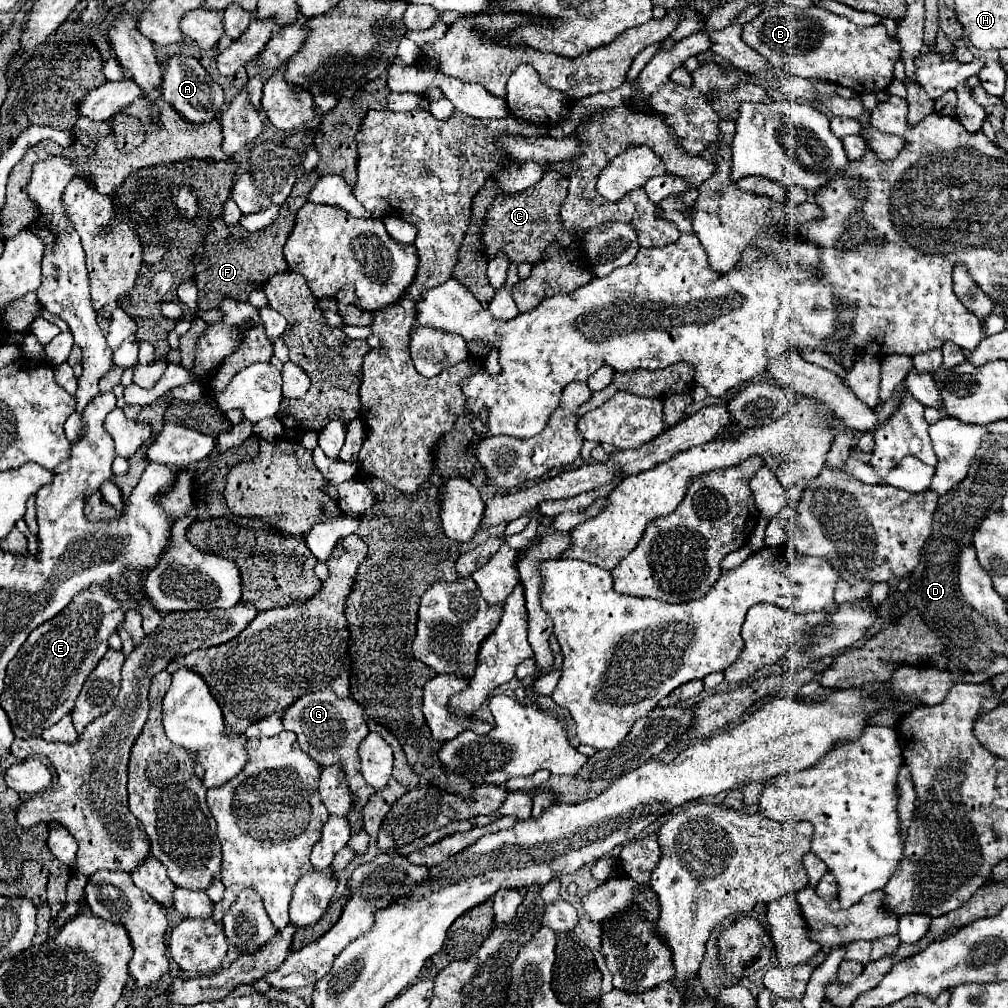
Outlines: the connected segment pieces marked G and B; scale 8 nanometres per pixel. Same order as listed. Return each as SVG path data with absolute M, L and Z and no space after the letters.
M332 691L308 693L308 695L302 695L292 707L286 709L282 723L286 731L294 731L298 735L300 747L308 755L312 755L312 759L316 759L322 767L336 765L344 769L352 795L360 805L368 801L374 789L368 787L360 775L360 755L358 755L358 745L368 735L368 725L362 717L362 707L354 699L350 697L342 699Z
M790 5L764 9L752 21L744 23L742 41L756 49L766 61L784 65L792 75L804 79L820 77L836 85L846 85L858 95L884 91L894 79L894 63L902 51L900 41L890 37L882 23L860 27L850 23L846 17L820 7L802 11Z

